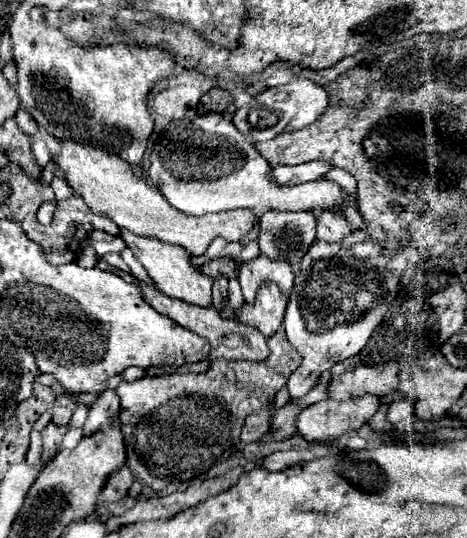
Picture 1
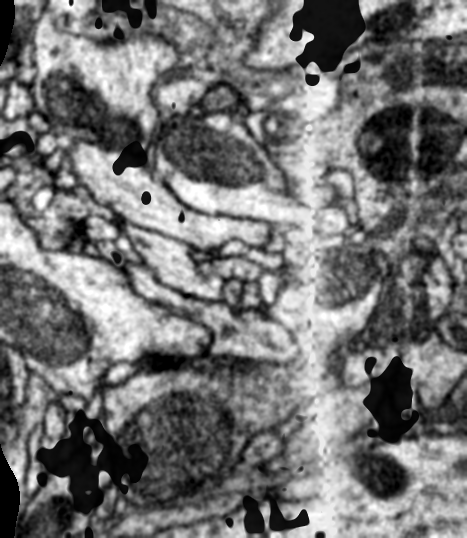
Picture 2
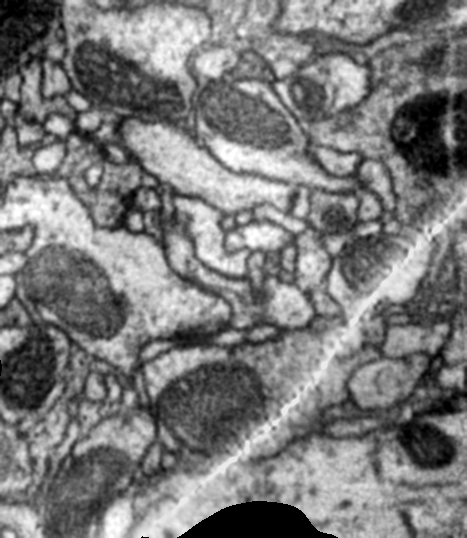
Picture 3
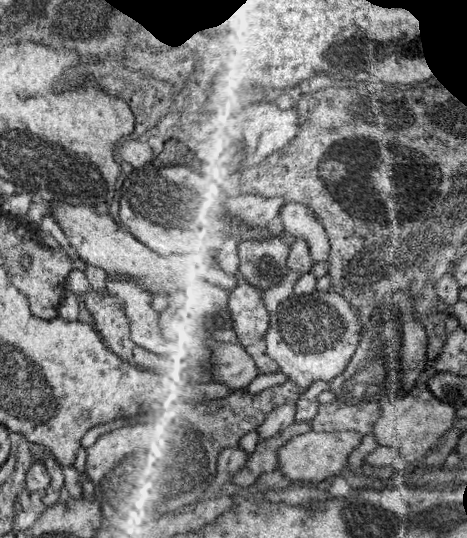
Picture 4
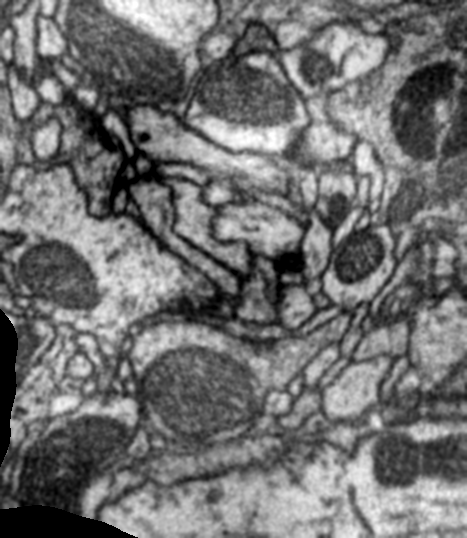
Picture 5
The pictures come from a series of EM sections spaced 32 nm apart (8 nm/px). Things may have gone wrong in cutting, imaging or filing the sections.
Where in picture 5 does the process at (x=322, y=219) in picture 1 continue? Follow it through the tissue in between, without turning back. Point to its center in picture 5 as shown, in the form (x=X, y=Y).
(x=363, y=185)

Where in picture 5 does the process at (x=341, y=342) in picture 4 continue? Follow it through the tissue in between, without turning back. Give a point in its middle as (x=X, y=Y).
(x=360, y=269)

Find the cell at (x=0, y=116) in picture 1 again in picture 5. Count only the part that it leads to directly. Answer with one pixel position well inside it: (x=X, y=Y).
(x=52, y=43)

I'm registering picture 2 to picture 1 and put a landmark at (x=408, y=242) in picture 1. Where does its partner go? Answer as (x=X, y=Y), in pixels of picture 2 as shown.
(x=395, y=223)

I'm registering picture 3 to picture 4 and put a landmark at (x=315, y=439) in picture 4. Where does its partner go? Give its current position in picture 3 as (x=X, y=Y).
(x=384, y=367)

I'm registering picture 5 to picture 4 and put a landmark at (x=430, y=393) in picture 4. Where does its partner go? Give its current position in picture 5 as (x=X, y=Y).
(x=465, y=302)

